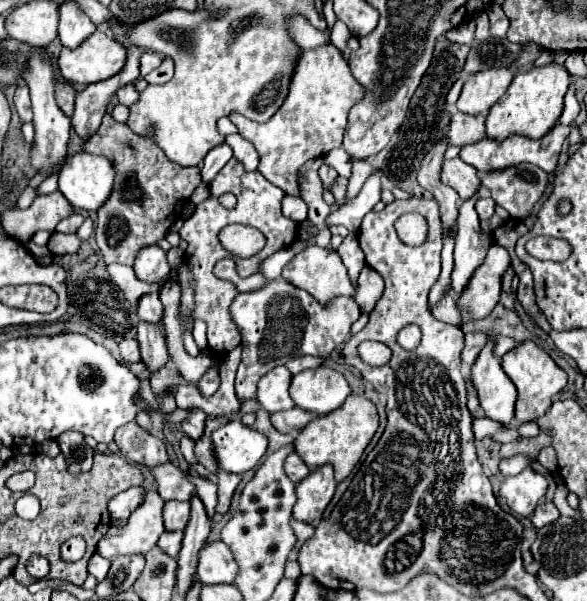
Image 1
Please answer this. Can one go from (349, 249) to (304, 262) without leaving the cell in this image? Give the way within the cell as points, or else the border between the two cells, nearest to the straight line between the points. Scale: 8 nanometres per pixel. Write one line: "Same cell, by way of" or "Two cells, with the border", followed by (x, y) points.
Two cells, with the border (337, 250), (338, 254), (340, 255), (340, 258), (342, 258), (343, 260), (344, 266), (346, 266), (347, 268), (347, 273), (350, 282), (353, 285)

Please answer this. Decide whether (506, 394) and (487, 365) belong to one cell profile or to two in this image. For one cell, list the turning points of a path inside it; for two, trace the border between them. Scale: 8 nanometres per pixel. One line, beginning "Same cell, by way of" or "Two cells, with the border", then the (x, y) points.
Same cell, by way of (496, 378)

